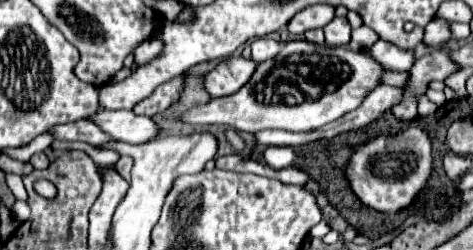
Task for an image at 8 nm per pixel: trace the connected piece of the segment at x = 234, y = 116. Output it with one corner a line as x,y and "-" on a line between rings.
288,41
276,57
258,63
254,75
238,93
186,109
178,119
190,125
230,125
246,133
262,129
312,131
358,107
366,93
352,93
352,89
368,91
378,87
382,73
384,69
366,53
354,53
348,47
314,45
310,41

